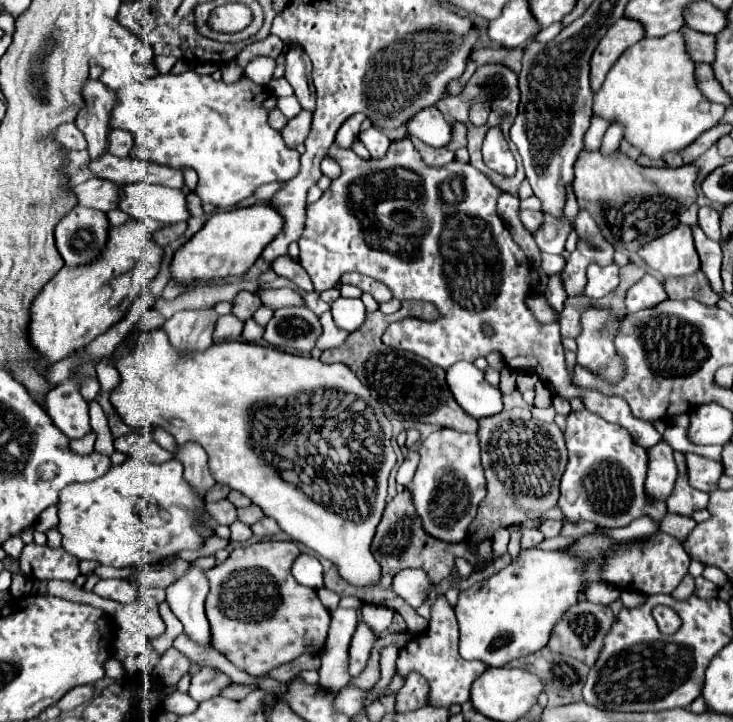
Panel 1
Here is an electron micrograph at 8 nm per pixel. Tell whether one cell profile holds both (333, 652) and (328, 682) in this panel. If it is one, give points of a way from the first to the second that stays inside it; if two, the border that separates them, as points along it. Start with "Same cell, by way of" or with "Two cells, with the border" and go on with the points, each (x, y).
Same cell, by way of (330, 667)

